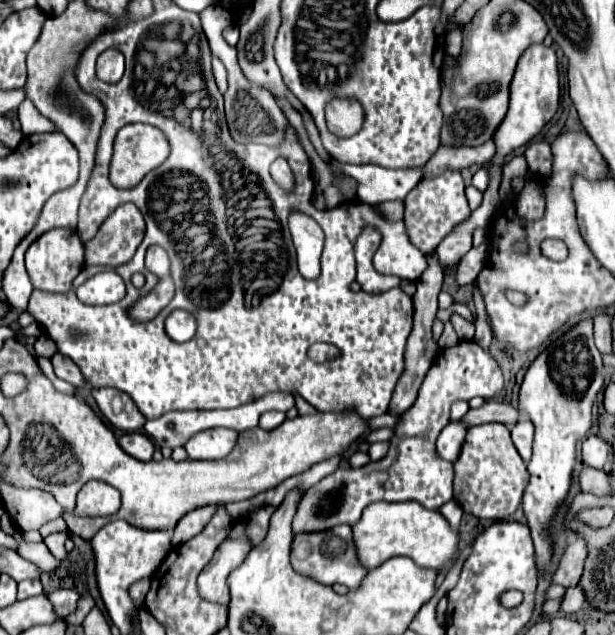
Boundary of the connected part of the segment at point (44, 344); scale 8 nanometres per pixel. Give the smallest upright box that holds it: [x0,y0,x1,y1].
[34,334,58,358]

